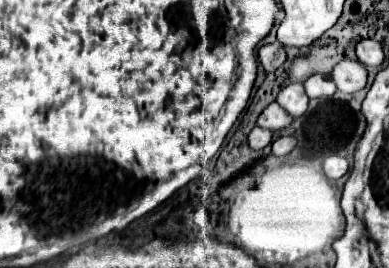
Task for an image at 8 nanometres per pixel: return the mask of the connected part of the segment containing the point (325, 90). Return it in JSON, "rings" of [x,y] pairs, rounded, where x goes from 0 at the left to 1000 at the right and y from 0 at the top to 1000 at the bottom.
{"rings":[[[802,276],[787,306],[781,306],[787,351],[792,366],[823,366],[823,358],[853,358],[864,343],[859,306],[843,284],[828,276]]]}

